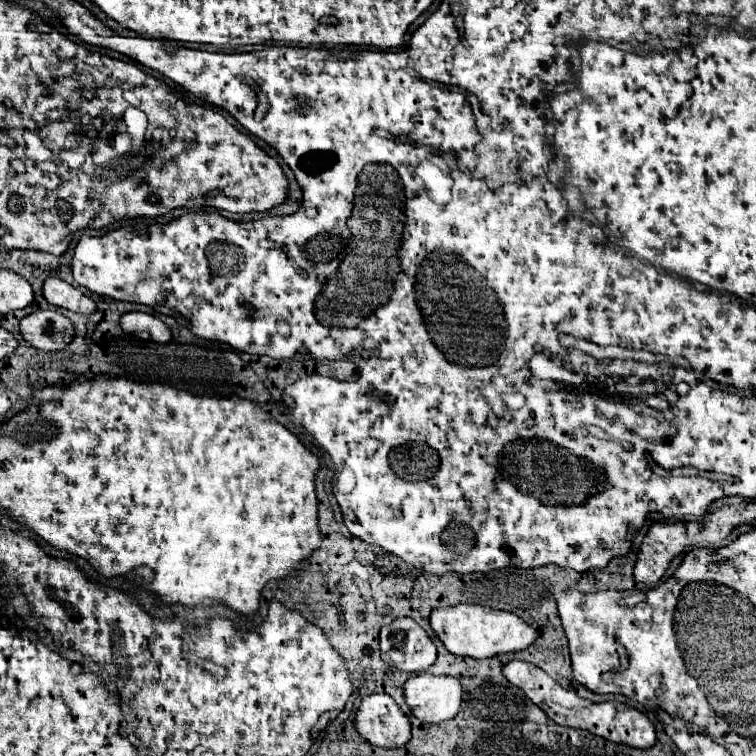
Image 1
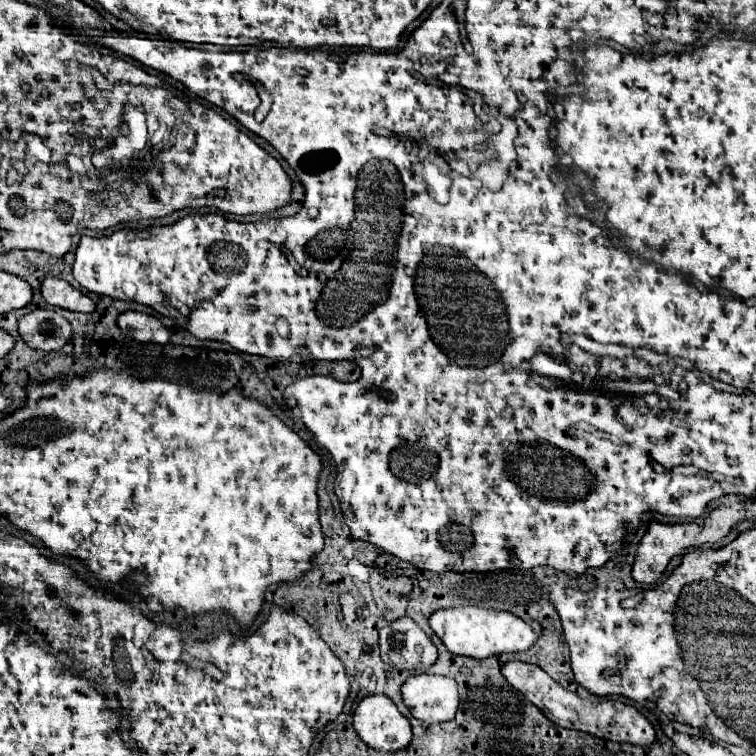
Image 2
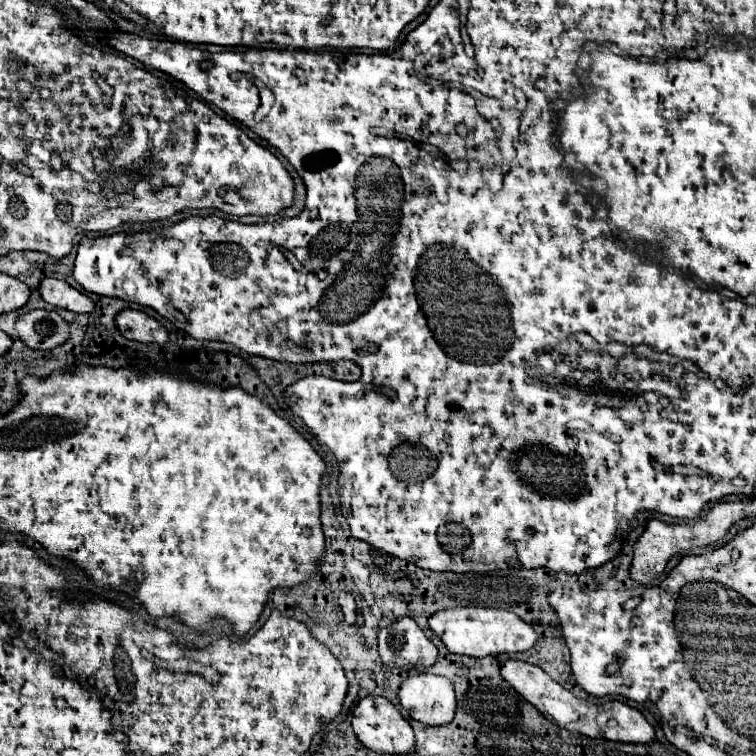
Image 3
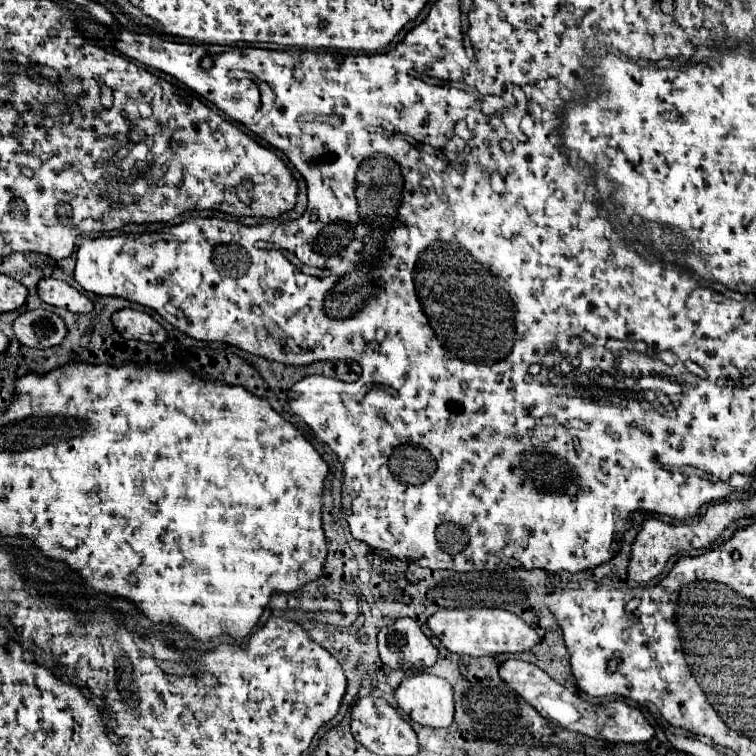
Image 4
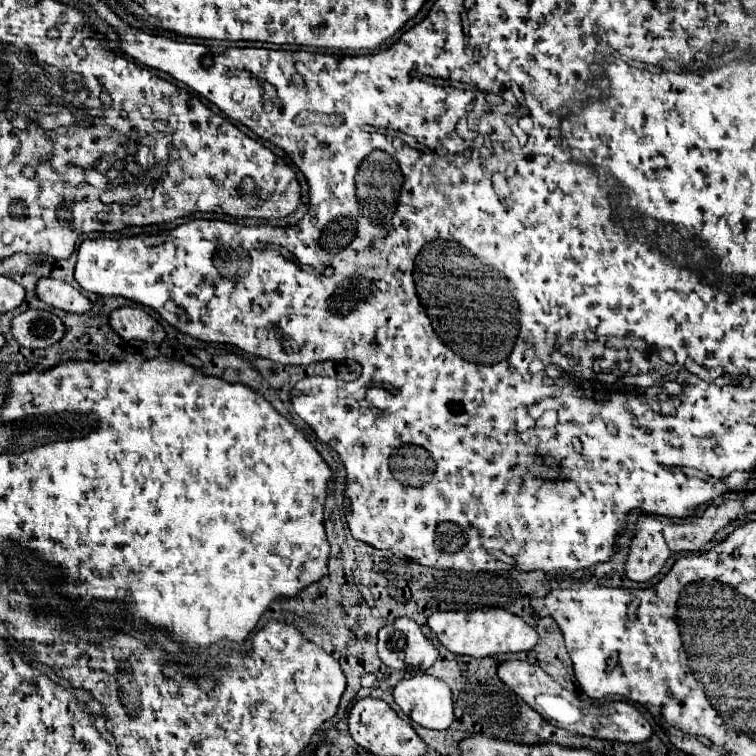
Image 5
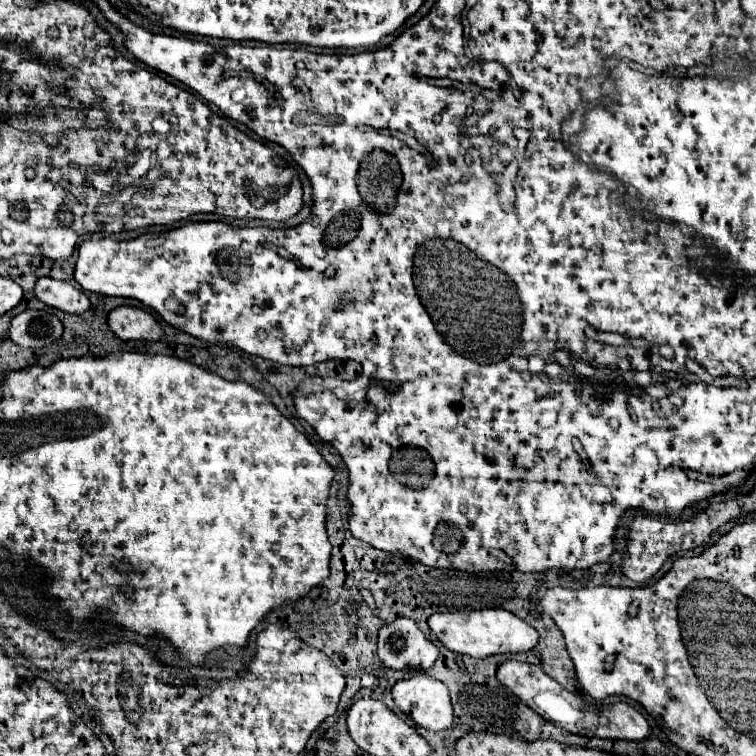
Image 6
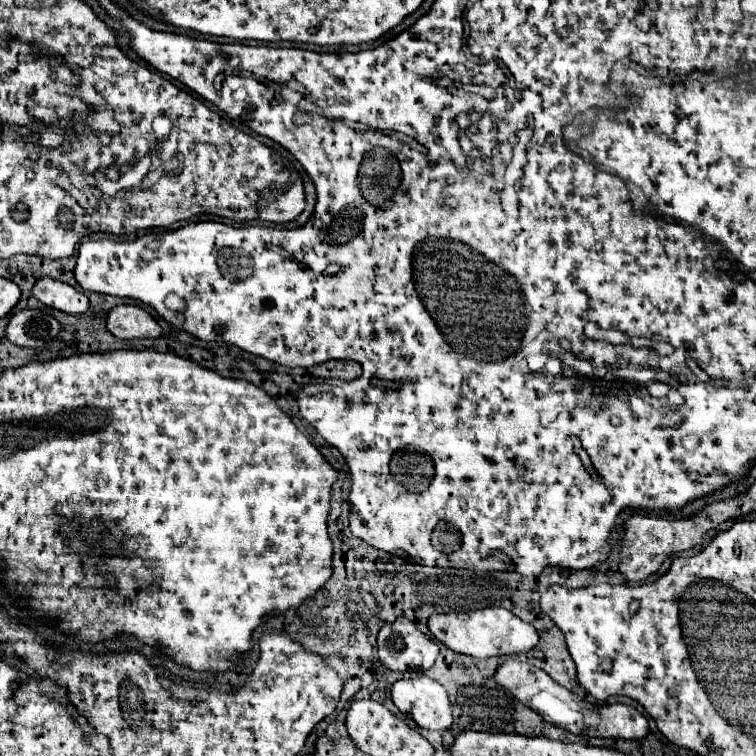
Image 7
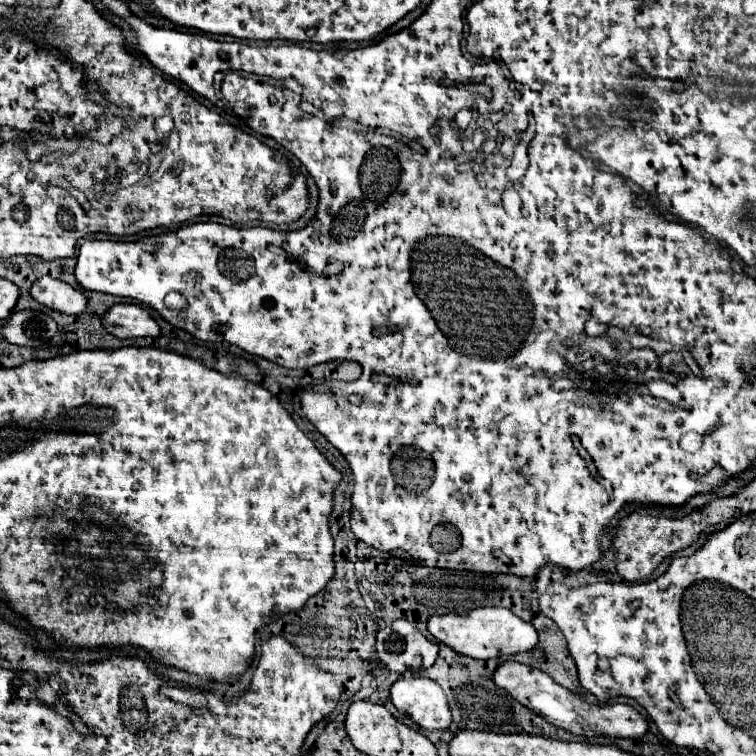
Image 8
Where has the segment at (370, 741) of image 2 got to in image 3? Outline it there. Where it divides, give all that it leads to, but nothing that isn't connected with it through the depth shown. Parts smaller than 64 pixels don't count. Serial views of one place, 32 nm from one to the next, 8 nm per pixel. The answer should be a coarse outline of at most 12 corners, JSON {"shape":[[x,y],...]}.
{"shape":[[384,696],[352,712],[356,738],[376,754],[412,754],[412,726]]}

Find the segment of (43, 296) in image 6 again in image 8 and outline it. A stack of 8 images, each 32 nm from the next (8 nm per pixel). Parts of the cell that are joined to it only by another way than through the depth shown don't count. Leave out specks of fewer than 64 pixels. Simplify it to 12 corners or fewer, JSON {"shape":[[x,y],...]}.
{"shape":[[50,276],[30,296],[62,314],[82,314],[82,290]]}

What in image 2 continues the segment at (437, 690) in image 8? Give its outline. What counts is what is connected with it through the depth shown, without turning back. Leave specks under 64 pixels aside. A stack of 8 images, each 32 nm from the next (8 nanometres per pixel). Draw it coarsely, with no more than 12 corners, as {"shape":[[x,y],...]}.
{"shape":[[412,674],[402,702],[426,724],[450,722],[458,688],[446,676]]}

